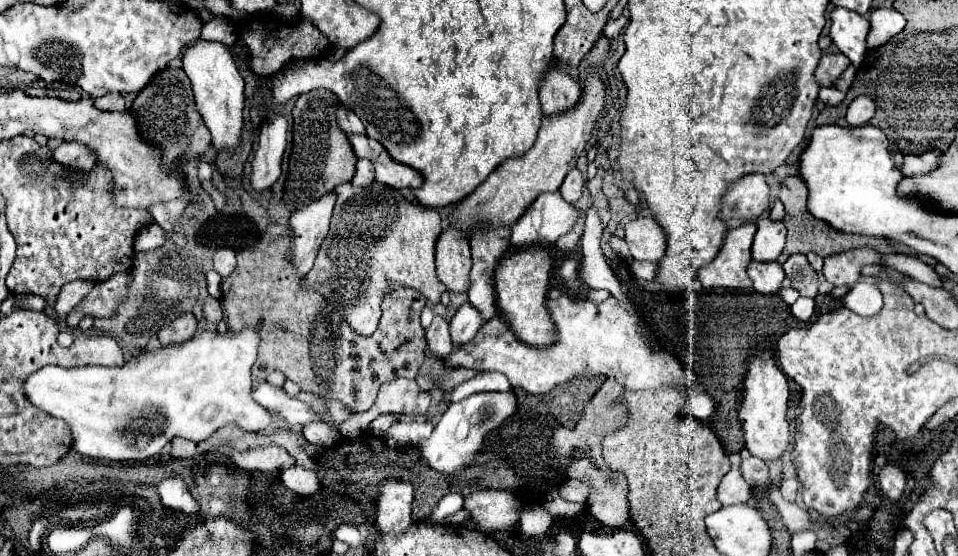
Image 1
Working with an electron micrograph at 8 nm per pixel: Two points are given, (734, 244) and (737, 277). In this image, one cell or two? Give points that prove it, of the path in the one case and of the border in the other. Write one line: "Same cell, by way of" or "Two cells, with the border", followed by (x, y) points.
Same cell, by way of (729, 263), (723, 273)

